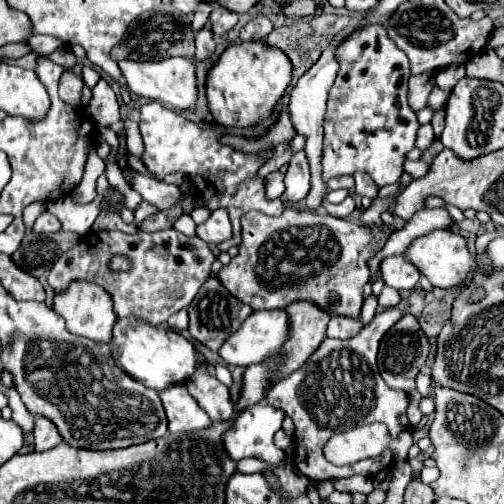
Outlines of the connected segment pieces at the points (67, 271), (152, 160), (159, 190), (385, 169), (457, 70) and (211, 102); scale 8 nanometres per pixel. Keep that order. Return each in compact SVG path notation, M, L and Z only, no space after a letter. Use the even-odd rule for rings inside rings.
M174 228L160 232L138 232L124 234L112 232L92 232L82 238L72 250L64 252L52 266L48 274L48 284L60 292L66 288L68 280L90 280L100 284L114 300L118 318L140 318L148 324L166 324L168 316L190 306L200 286L210 278L210 266L216 260L210 246L198 236L188 238ZM112 254L128 254L132 260L130 272L110 272L106 262Z
M148 102L140 110L140 132L144 138L144 154L142 162L150 174L158 180L164 180L166 174L182 172L190 178L194 190L204 198L204 206L208 210L226 208L232 220L234 236L226 242L218 244L221 252L227 252L232 246L240 244L240 218L250 210L260 210L266 216L280 216L284 205L279 200L266 200L264 196L264 180L258 178L260 166L266 162L266 150L256 154L244 154L220 142L222 132L214 128L200 128L194 122L182 118L180 114L164 108L160 102Z
M122 168L122 174L126 178L126 182L130 184L132 190L136 190L146 202L158 206L160 210L168 210L170 206L174 206L178 200L182 200L182 212L190 214L192 212L192 198L182 198L182 192L178 186L174 184L166 184L166 182L158 182L154 178L148 178L136 170Z
M362 28L338 48L338 60L342 60L342 68L336 76L334 88L328 98L328 112L324 118L324 148L322 148L322 180L328 182L334 176L366 172L372 176L378 188L400 182L404 174L402 162L406 160L406 152L414 148L416 130L420 128L416 120L416 112L408 108L408 78L410 64L402 50L386 36L386 28Z
M463 64L450 65L441 69L436 76L435 84L444 91L452 91L454 86L466 76Z
M260 40L232 44L222 52L222 56L206 74L208 110L214 122L226 128L254 126L270 114L274 104L282 98L290 78L290 60L282 50L268 46Z

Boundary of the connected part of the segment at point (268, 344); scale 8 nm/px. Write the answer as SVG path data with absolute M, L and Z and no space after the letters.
M254 310L248 320L242 322L242 326L226 338L226 342L220 346L218 354L226 364L234 366L250 366L262 362L266 356L274 356L288 334L288 316L286 310Z

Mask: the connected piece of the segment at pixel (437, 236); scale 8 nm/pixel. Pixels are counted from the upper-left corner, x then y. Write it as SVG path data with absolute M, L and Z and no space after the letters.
M448 228L432 230L430 234L418 236L416 240L412 240L404 256L408 262L412 262L418 268L422 276L426 276L432 282L432 286L438 286L438 288L450 288L450 286L464 284L464 280L470 276L470 270L476 272L476 260L470 258L466 240Z

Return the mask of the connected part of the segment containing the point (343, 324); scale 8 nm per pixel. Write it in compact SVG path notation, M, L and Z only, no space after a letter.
M332 316L326 334L328 334L328 338L346 340L346 338L352 338L354 334L358 334L360 328L362 328L360 320L342 320L340 316Z

